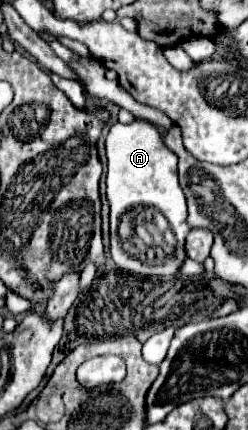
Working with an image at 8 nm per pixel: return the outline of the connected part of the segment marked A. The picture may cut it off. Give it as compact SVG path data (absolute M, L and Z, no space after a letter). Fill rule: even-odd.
M136 119L128 125L122 123L114 123L110 127L110 133L106 137L106 157L108 157L108 175L106 175L106 197L110 203L110 257L112 261L118 265L120 271L124 273L134 273L134 275L158 275L158 277L166 277L166 275L176 275L182 267L182 263L186 261L186 235L190 233L190 225L186 221L188 213L186 213L186 197L182 193L182 187L178 183L178 171L176 171L176 163L178 157L164 145L158 129L142 119ZM134 207L154 207L158 209L162 215L166 215L166 219L172 225L172 231L178 239L178 247L176 247L176 255L172 259L178 261L164 261L162 267L150 267L150 263L140 263L138 259L132 259L120 243L118 237L118 223L120 217Z

